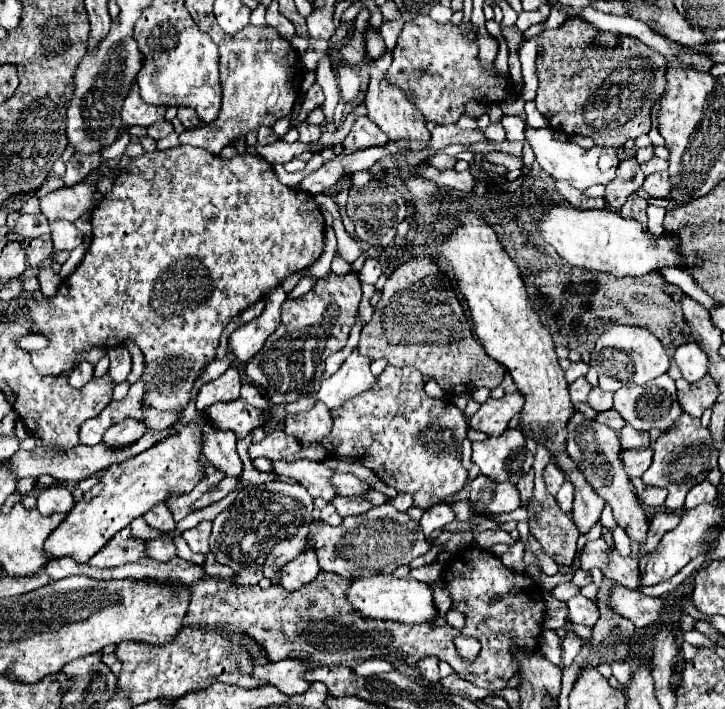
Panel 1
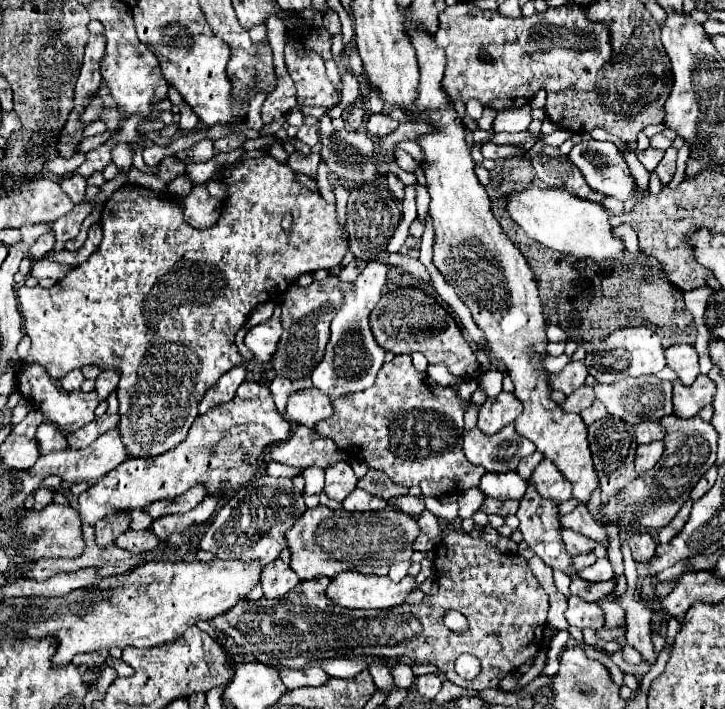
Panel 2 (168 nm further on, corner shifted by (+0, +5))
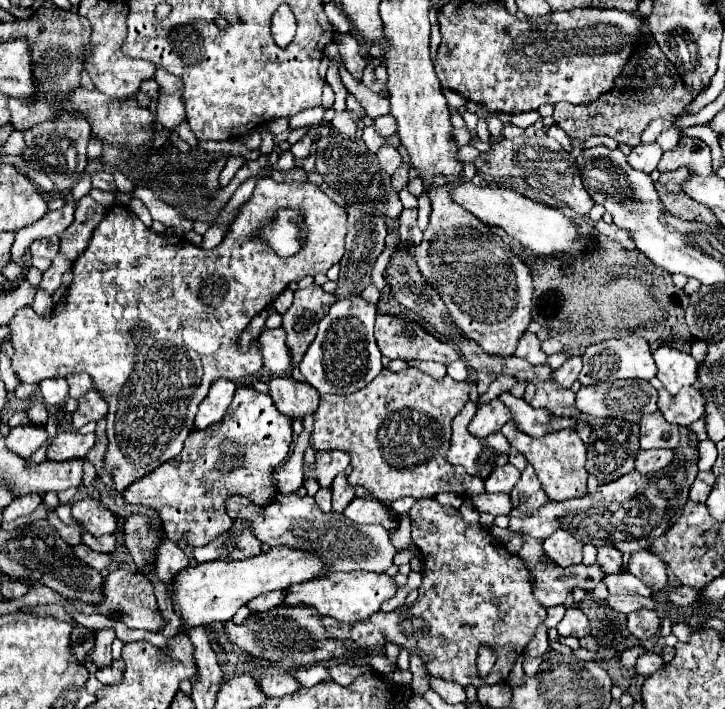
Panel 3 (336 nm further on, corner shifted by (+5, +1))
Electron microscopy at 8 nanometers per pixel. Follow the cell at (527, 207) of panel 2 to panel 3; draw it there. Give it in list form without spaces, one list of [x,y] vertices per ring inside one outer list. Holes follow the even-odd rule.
[[[473,182],[459,184],[451,190],[453,202],[475,214],[479,220],[483,220],[487,226],[499,226],[503,228],[511,238],[521,242],[525,248],[539,252],[539,254],[555,254],[555,252],[567,252],[579,234],[579,228],[569,222],[559,208],[551,208],[541,202],[533,202],[513,190],[507,190],[497,184],[485,184],[475,186]]]

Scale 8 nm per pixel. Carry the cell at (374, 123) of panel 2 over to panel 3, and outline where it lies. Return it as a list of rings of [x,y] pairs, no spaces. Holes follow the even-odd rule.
[[[387,114],[387,116],[381,116],[381,118],[375,120],[375,128],[377,128],[377,132],[379,132],[383,138],[387,138],[387,136],[391,136],[391,134],[397,132],[397,122],[393,120],[391,114]]]

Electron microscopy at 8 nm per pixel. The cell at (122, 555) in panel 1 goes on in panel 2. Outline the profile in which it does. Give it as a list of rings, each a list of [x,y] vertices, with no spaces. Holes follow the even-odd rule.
[[[114,516],[114,518],[100,520],[96,524],[96,544],[100,548],[106,548],[106,546],[114,544],[116,538],[128,530],[130,530],[130,518],[128,516]]]

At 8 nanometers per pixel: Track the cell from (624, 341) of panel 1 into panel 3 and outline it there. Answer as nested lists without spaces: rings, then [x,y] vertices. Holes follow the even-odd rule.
[[[629,334],[623,338],[609,338],[597,344],[591,344],[583,354],[583,370],[579,374],[579,382],[583,386],[597,384],[597,382],[609,382],[617,378],[639,378],[639,380],[651,380],[657,374],[655,360],[651,356],[651,348],[645,338],[637,334]]]

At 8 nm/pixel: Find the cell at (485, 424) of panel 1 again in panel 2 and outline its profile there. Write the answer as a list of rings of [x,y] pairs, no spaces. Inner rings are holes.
[[[500,392],[496,398],[488,398],[478,412],[478,428],[492,436],[500,432],[506,424],[514,422],[522,414],[524,406],[522,402],[510,394],[510,392]]]

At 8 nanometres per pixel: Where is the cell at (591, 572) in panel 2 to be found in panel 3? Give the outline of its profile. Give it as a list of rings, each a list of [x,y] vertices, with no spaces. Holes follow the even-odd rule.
[[[625,572],[621,576],[605,576],[605,584],[609,588],[609,594],[639,594],[639,596],[651,596],[649,588],[641,584],[633,574]]]

